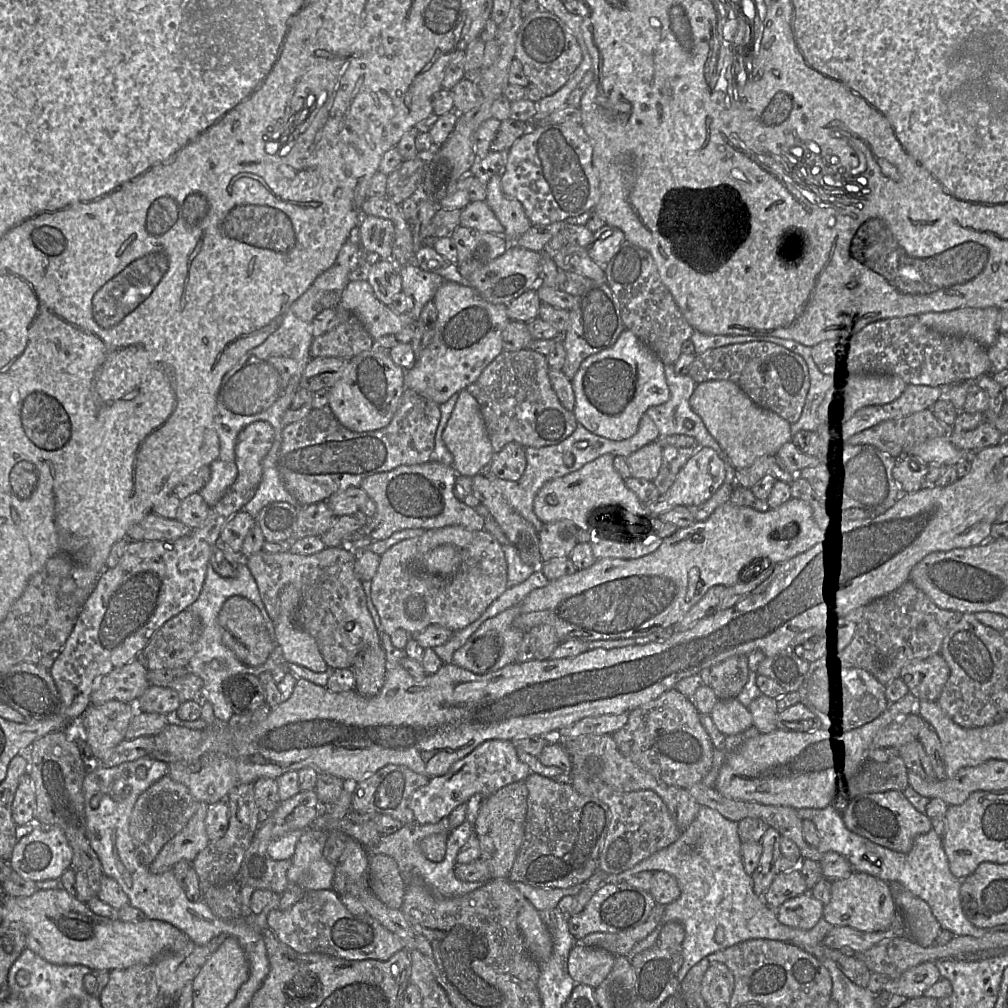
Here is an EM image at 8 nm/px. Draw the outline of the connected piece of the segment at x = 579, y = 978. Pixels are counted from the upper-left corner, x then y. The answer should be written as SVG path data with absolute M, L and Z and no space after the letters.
M575 943L568 957L568 972L576 984L598 987L611 972L615 955L611 952Z

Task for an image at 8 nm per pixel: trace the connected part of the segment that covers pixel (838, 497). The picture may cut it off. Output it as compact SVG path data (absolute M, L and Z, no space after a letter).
M853 441L841 443L837 475L828 492L828 502L836 515L846 515L854 509L869 509L875 516L891 508L902 495L892 471L897 459L869 444Z

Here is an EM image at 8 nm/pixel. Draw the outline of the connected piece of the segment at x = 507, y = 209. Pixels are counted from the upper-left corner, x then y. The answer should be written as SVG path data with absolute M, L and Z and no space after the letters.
M502 173L491 177L486 184L486 203L504 227L503 237L510 243L522 236L531 226L523 205L516 199L506 196L501 188Z

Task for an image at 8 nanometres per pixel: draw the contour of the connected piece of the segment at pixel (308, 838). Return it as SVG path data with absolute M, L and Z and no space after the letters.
M313 828L303 830L287 871L290 884L306 891L332 888L336 865L327 861L323 855L327 838L326 831Z

